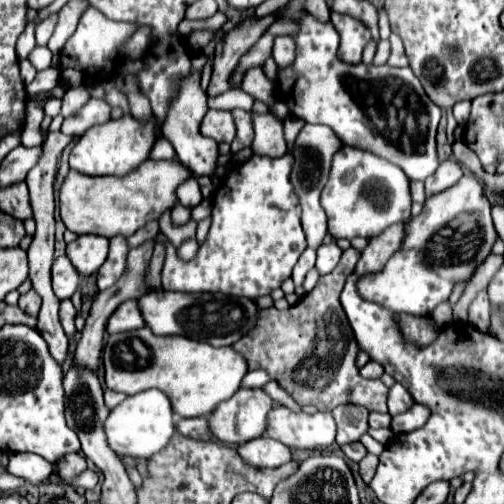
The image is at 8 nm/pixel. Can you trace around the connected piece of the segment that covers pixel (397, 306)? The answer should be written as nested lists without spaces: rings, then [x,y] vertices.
[[[465,174],[451,188],[425,200],[421,214],[405,222],[401,248],[389,258],[381,272],[361,276],[357,280],[357,292],[363,300],[375,302],[391,312],[409,312],[395,316],[403,340],[429,346],[441,328],[427,314],[431,314],[437,304],[449,300],[457,282],[467,282],[475,274],[477,266],[491,254],[495,240],[497,232],[491,222],[491,204],[485,186],[473,174]]]

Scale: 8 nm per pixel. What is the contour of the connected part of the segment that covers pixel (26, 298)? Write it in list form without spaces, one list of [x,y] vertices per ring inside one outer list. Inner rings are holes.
[[[27,292],[27,294],[23,294],[21,298],[19,298],[19,308],[23,310],[23,312],[27,312],[27,314],[31,314],[31,316],[37,316],[39,314],[39,308],[41,308],[41,300],[39,300],[39,296],[35,296],[35,292]]]

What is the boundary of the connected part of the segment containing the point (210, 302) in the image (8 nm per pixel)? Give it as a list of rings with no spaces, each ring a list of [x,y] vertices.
[[[157,290],[141,296],[137,300],[145,326],[149,326],[157,336],[179,334],[193,340],[203,340],[211,346],[231,346],[245,332],[255,328],[257,306],[249,298],[221,296],[219,292],[167,292]]]

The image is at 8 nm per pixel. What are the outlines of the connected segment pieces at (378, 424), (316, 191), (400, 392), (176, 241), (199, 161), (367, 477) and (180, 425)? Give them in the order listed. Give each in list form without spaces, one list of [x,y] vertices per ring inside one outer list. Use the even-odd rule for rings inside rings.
[[[379,412],[369,414],[369,426],[371,428],[389,428],[389,424],[391,424],[389,414],[379,414]]]
[[[305,124],[295,138],[295,148],[291,150],[291,156],[295,158],[293,168],[291,168],[291,184],[295,184],[295,194],[297,194],[301,210],[303,210],[301,224],[303,224],[303,232],[305,232],[311,248],[321,246],[323,238],[327,234],[327,216],[319,202],[319,196],[321,196],[323,184],[327,184],[327,180],[329,180],[331,158],[339,148],[341,148],[341,140],[335,136],[335,132],[329,126]]]
[[[395,384],[395,386],[389,390],[389,414],[391,414],[391,416],[409,410],[413,404],[415,404],[415,400],[411,398],[411,394],[409,394],[401,384]]]
[[[165,212],[161,218],[159,218],[159,226],[161,226],[161,232],[167,236],[167,240],[179,248],[185,240],[191,240],[195,238],[195,230],[197,230],[197,222],[195,220],[189,220],[187,224],[183,226],[173,226],[171,224],[171,218],[169,218],[169,212]]]
[[[193,70],[191,76],[187,76],[187,80],[183,78],[181,82],[183,84],[179,86],[179,94],[175,96],[175,102],[171,104],[171,108],[167,110],[161,134],[167,140],[171,140],[171,144],[175,146],[177,158],[183,164],[187,164],[193,170],[193,174],[207,174],[207,176],[211,176],[211,172],[217,166],[219,150],[217,150],[217,142],[215,140],[205,138],[199,132],[199,124],[201,124],[201,120],[203,120],[203,116],[207,112],[207,94],[201,90],[201,84],[199,84],[201,82],[201,72]]]
[[[367,454],[367,456],[359,462],[359,474],[361,474],[361,478],[363,478],[365,484],[369,484],[369,482],[373,480],[375,470],[377,470],[377,464],[379,464],[379,460],[377,460],[373,454]]]
[[[199,416],[199,418],[181,418],[175,424],[175,430],[187,438],[195,438],[195,440],[209,440],[209,424],[207,418]]]

